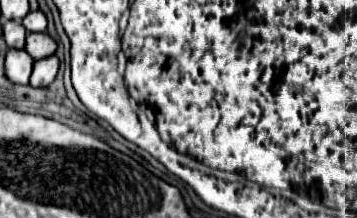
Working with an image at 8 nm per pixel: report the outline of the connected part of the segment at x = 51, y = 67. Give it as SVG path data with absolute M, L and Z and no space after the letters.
M55 55L35 61L29 85L33 85L33 87L47 87L47 85L51 85L55 75L57 75L57 69L59 69L59 59Z

